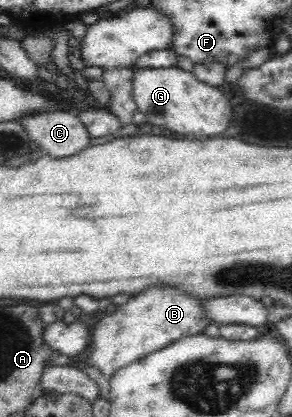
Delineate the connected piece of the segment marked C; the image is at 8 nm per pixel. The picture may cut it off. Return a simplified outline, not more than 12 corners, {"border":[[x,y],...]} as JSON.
{"border":[[47,110],[16,120],[54,159],[89,145],[75,112]]}

